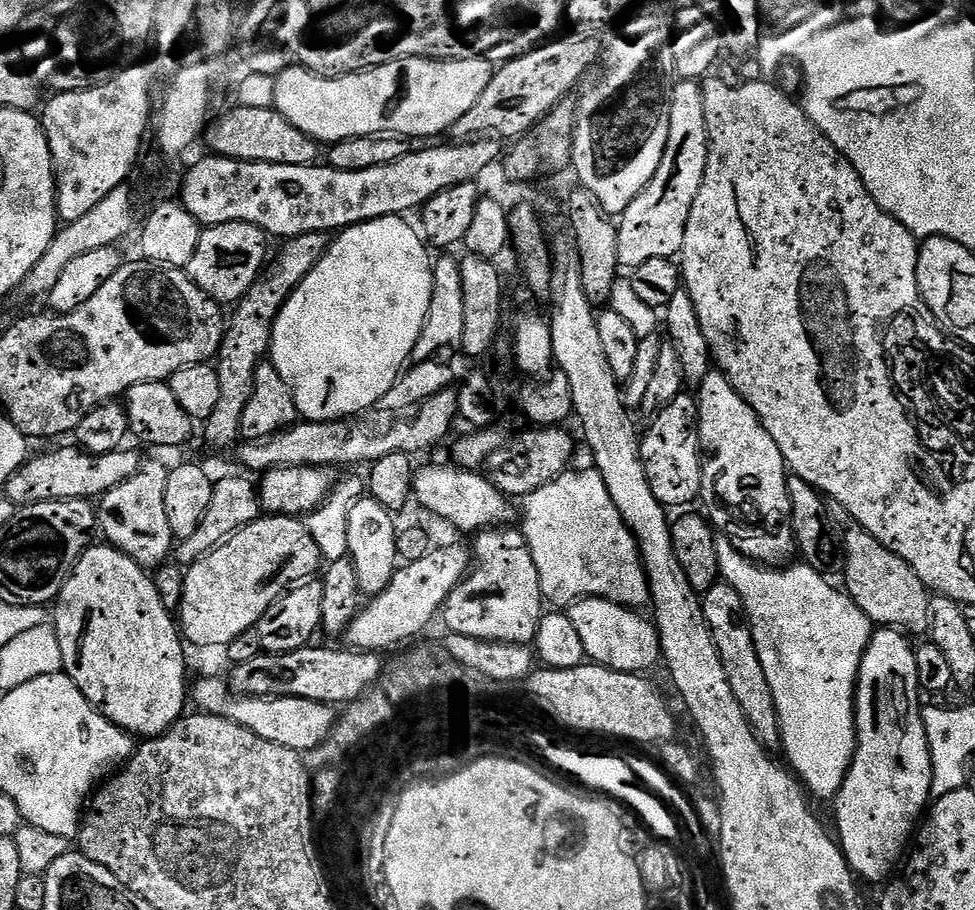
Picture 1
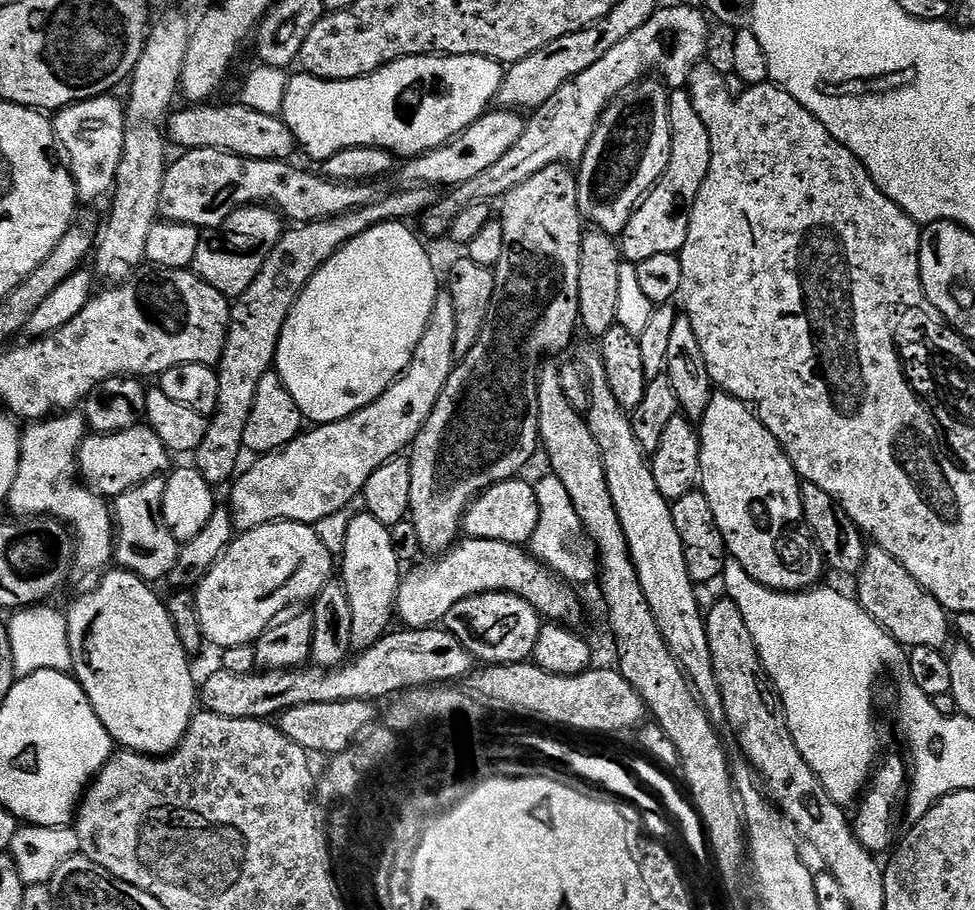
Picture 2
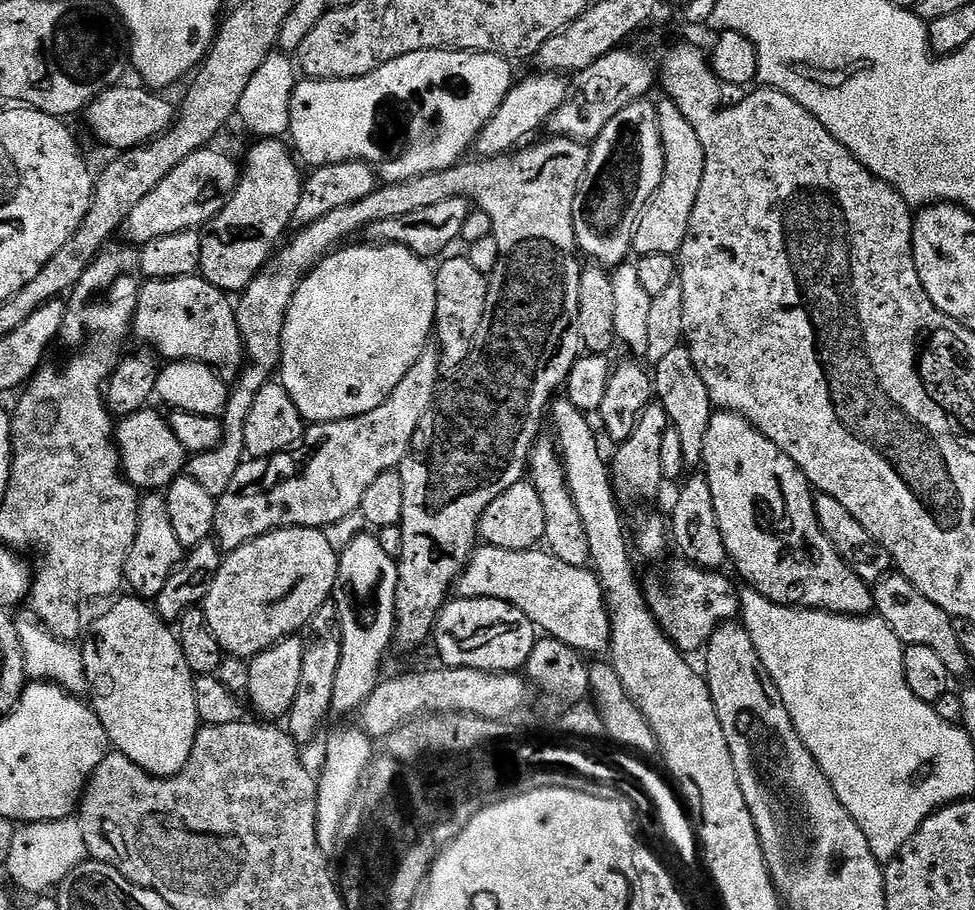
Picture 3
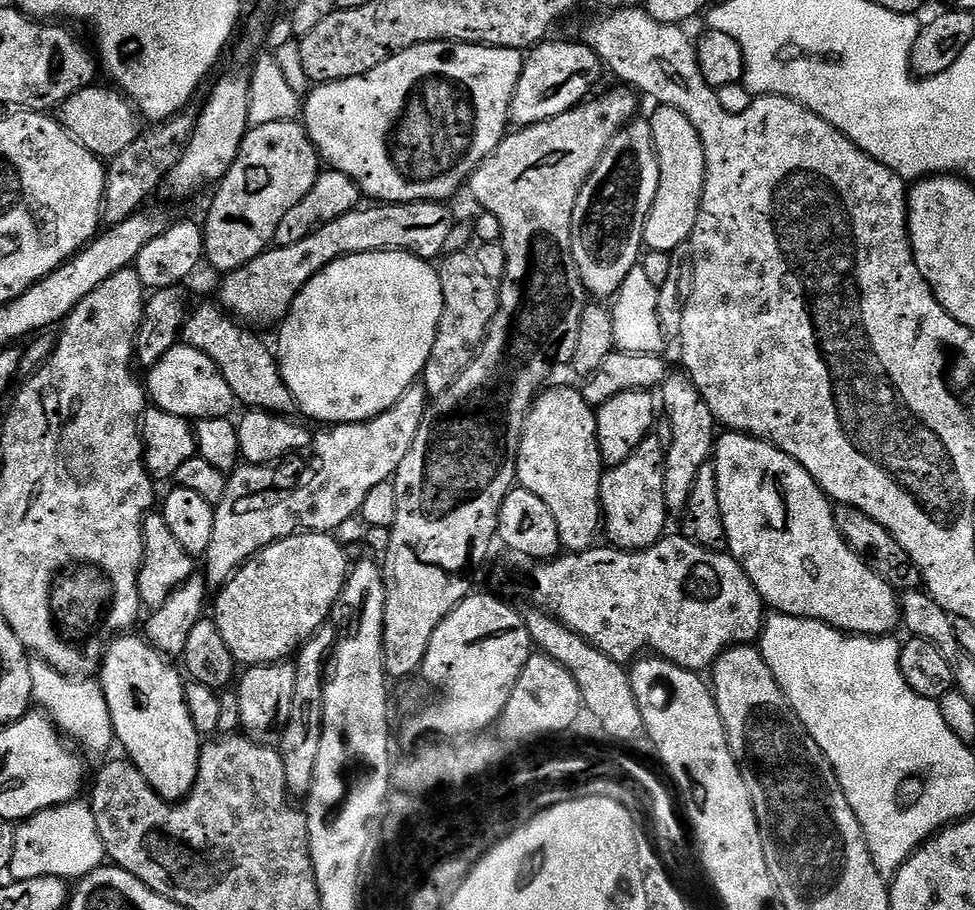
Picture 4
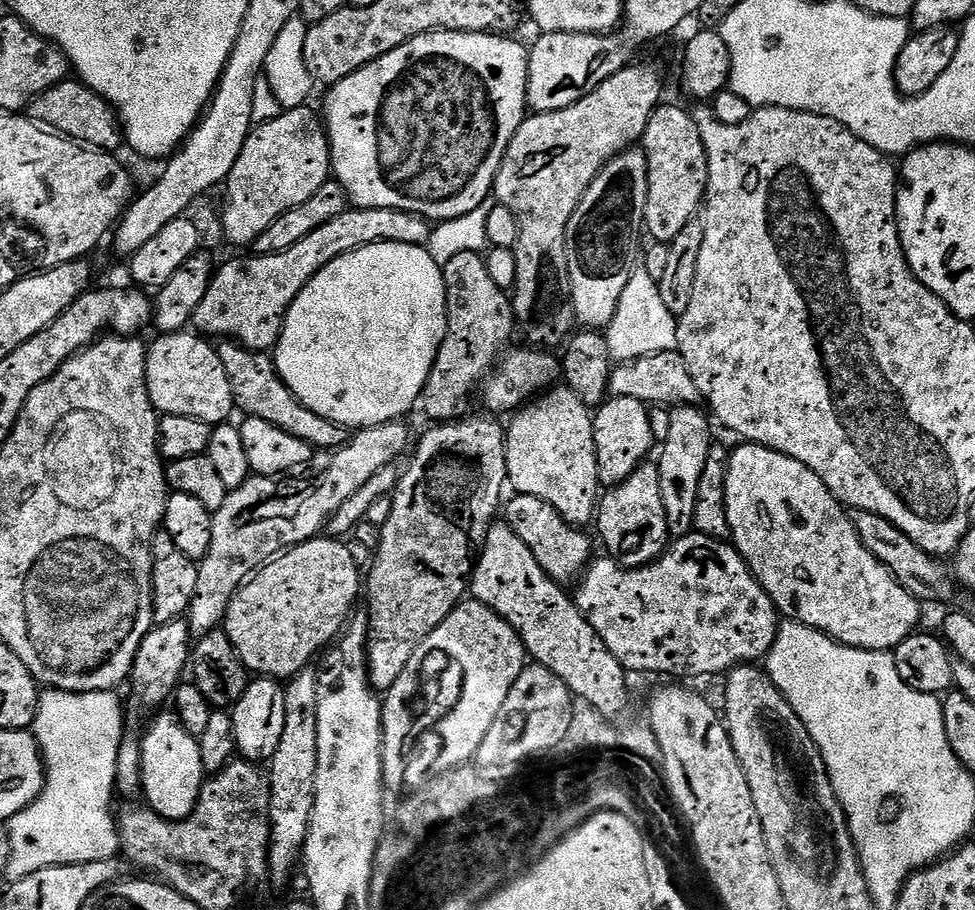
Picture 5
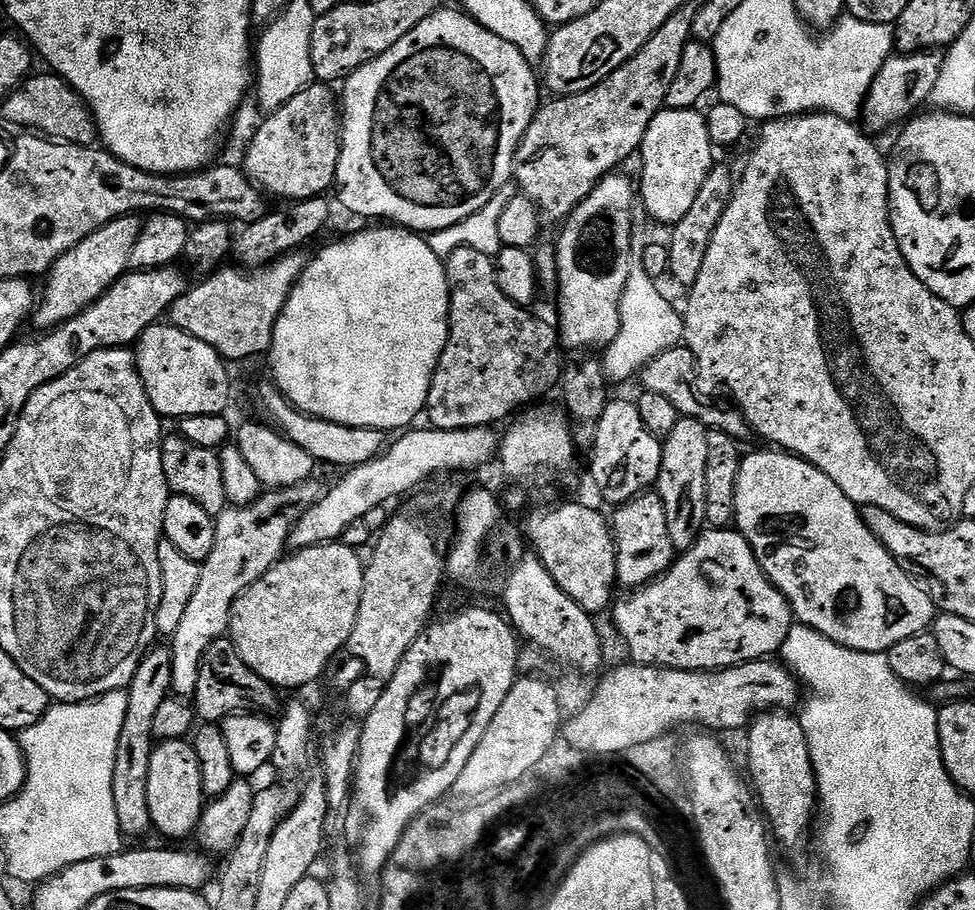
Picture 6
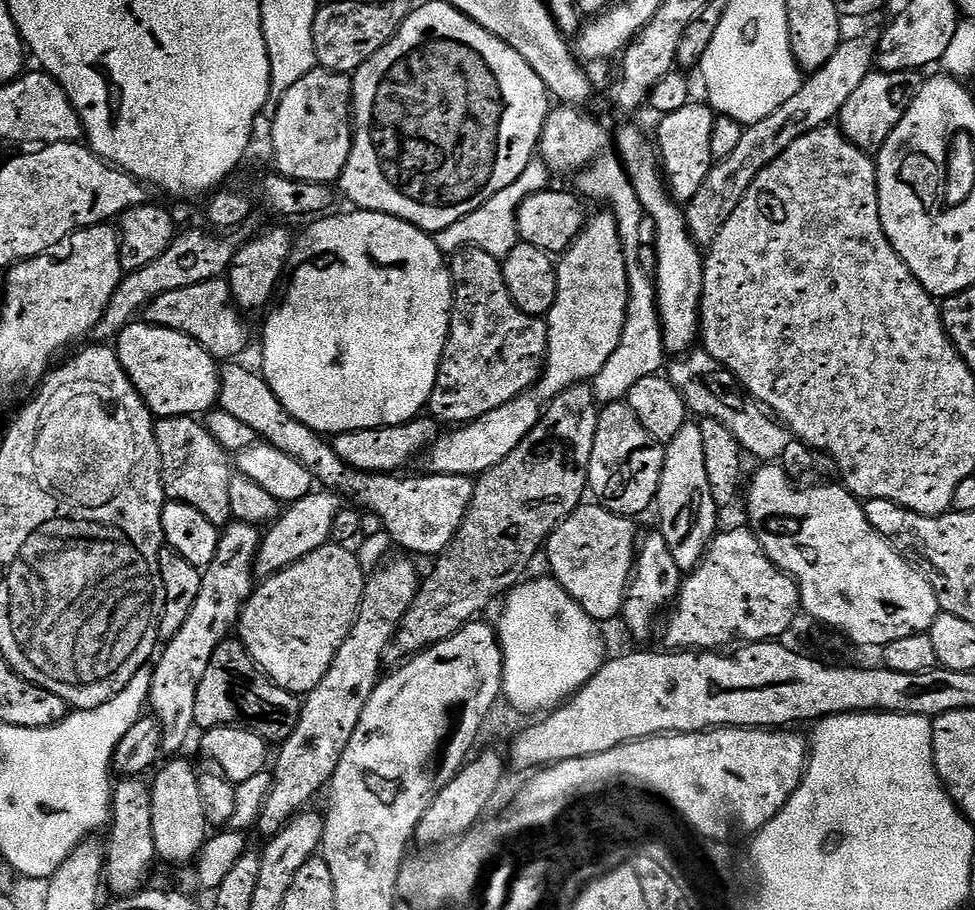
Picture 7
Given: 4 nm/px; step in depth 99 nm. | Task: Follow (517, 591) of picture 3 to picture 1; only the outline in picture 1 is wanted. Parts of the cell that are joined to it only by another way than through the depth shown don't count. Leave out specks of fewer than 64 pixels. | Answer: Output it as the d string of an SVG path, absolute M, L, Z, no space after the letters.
M460 544L433 547L426 558L397 567L390 586L371 597L356 613L346 633L346 644L357 652L387 653L387 648L416 636L432 619L437 619L450 594L461 584L474 564L474 556Z

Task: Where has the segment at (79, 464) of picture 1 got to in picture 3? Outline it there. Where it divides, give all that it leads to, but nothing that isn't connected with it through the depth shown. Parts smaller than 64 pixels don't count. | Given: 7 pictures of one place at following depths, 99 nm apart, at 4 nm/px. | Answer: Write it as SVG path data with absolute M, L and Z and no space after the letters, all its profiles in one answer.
M149 406L140 412L123 417L114 430L123 474L144 494L156 494L168 489L176 479L185 475L190 459L190 453L178 440L178 434L174 434L171 419L167 415L155 412L154 408Z

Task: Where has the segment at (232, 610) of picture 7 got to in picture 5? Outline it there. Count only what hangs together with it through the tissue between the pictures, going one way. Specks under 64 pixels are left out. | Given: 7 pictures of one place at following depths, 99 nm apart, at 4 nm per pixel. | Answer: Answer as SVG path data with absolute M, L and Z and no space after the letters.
M393 422L359 429L342 447L317 451L314 456L316 481L293 508L284 508L284 492L276 488L277 481L270 476L253 474L242 486L231 489L226 502L212 513L210 550L206 550L203 560L199 561L198 590L194 590L192 605L186 613L193 637L202 637L221 627L234 594L253 574L281 552L317 539L342 502L374 478L378 470L389 467L407 444L407 426L404 422Z

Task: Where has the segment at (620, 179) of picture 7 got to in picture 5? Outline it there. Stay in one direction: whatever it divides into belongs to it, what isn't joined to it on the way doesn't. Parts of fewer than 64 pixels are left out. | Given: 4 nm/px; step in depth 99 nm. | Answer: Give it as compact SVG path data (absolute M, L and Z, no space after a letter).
M637 266L630 282L626 282L626 290L622 290L622 298L618 298L618 310L606 329L613 361L637 360L655 352L675 352L678 342L677 319L662 303L658 281L650 278L643 266Z

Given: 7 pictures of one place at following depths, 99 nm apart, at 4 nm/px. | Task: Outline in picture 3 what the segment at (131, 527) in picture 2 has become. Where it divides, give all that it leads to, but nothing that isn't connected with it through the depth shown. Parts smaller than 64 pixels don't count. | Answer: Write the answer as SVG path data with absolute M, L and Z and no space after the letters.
M160 494L145 495L138 510L138 534L134 538L134 546L130 546L124 567L127 587L137 597L149 602L155 601L156 596L162 594L162 586L166 586L170 574L175 568L179 568L185 555L186 550L178 542L178 534L174 534L174 526L170 523L167 499Z

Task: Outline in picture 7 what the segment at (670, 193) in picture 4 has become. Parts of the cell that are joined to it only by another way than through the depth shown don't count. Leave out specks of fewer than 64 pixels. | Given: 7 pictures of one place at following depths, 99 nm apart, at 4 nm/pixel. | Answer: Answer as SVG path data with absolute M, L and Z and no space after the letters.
M689 102L680 110L665 115L660 120L660 129L654 132L654 140L658 145L658 155L666 183L675 199L687 202L698 194L702 182L706 182L706 174L713 166L714 157L710 154L710 130L714 130L716 116L707 103Z

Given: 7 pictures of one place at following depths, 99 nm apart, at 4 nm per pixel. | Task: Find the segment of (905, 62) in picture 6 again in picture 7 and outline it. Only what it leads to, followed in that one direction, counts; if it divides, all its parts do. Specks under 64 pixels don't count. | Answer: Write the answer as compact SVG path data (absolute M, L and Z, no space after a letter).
M869 72L866 78L862 78L858 90L846 98L846 106L842 106L838 117L840 132L863 152L875 153L884 145L886 138L890 138L890 130L902 122L902 114L906 114L924 81L925 77L920 72Z

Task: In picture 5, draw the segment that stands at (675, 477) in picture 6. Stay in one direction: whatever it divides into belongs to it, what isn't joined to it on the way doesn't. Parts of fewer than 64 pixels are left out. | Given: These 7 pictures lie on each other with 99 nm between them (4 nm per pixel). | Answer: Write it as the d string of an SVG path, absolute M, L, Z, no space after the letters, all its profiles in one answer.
M676 406L671 409L672 421L670 434L662 442L664 453L658 457L660 466L660 485L662 486L662 506L666 506L666 526L672 538L687 536L696 527L694 522L694 506L698 506L698 482L702 478L702 470L706 470L706 458L714 443L712 428L708 425L709 417L700 413L696 406Z

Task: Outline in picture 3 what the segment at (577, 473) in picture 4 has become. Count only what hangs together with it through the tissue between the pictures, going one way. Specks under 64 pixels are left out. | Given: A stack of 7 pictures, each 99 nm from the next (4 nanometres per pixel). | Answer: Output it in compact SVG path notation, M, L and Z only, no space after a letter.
M537 441L532 449L529 469L532 483L542 502L543 513L546 514L544 542L547 549L552 556L569 563L570 566L587 567L591 563L589 538L580 513L578 513L578 506L574 504L573 496L570 494L563 461L553 441Z

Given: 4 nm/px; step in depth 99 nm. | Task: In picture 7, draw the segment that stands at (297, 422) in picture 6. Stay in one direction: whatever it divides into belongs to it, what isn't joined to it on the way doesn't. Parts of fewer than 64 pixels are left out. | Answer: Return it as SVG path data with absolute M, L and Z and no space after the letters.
M424 419L407 420L398 426L341 432L331 441L331 445L344 462L352 468L357 468L359 472L396 474L404 470L400 468L406 467L419 452L427 453L441 435L441 425L435 419Z

